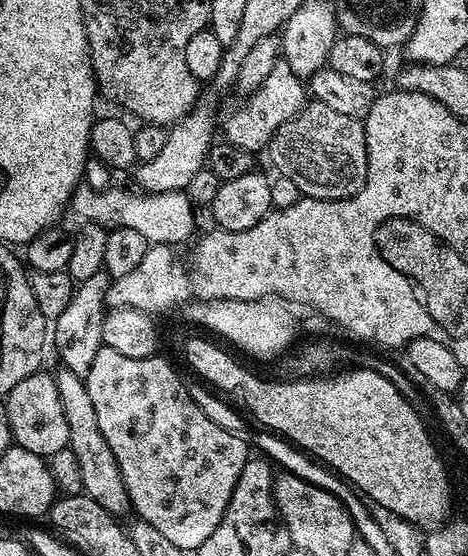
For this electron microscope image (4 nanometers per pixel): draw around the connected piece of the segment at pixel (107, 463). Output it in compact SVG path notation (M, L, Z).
M66 370L56 371L54 378L57 382L57 394L61 394L61 406L65 409L65 422L69 422L69 446L73 454L77 454L77 463L81 465L83 492L93 498L93 502L105 506L105 510L109 510L112 516L122 517L122 512L129 508L127 487L121 478L117 458L113 458L113 450L109 450L109 442L105 442L101 426L97 426L97 414L93 411L86 379Z

